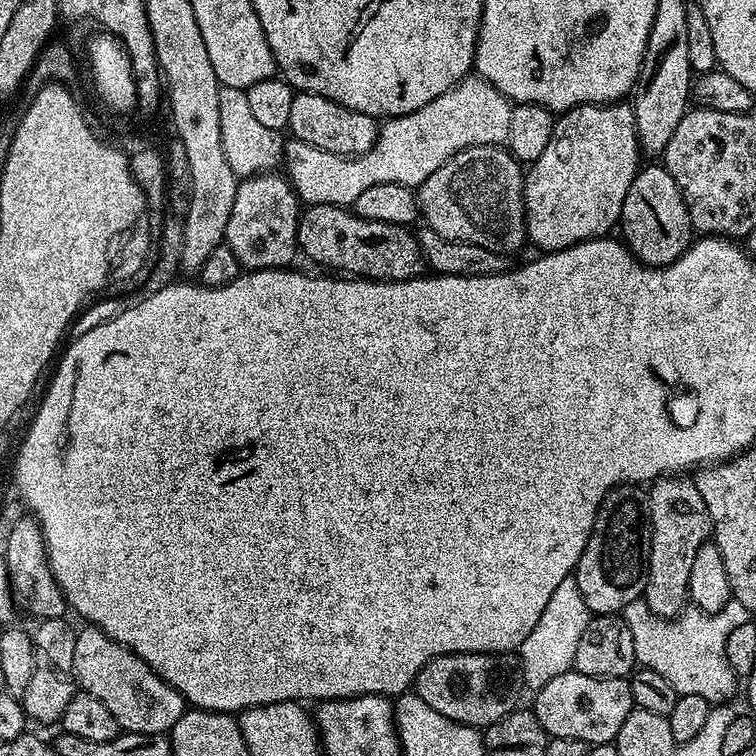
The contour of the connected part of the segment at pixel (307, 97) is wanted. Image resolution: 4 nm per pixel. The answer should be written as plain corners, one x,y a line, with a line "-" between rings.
296,92
291,103
287,131
295,139
318,150
326,150
339,156
361,156
374,146
378,124
373,117
358,110
350,110
330,98
322,98
309,92

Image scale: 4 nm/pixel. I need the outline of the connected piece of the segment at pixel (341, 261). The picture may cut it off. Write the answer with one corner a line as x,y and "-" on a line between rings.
314,204
305,207
300,214
300,225
296,231
296,242
301,253
304,252
316,264
325,264
325,269
340,274
351,274
356,278
370,280
415,280
425,275
424,255
416,241
415,231
411,227
390,222
374,222
362,218
354,210
339,204

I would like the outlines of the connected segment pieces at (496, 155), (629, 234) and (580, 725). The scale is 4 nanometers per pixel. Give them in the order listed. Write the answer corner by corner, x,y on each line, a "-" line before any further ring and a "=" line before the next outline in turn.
487,144
474,146
454,154
445,164
438,166
426,182
415,189
416,201
420,204
420,216
423,223
442,234
444,240
461,240
474,246
486,246
505,254
513,254
526,244
524,226
524,177
525,169
519,160
515,160
507,147
=
659,163
641,167
636,173
630,190
626,190
626,202
622,202
622,214
618,225
619,235
629,250
651,268
664,268
673,264
688,249
694,239
690,214
686,202
670,174
=
578,671
558,674
546,686
535,689
536,701
530,704
542,730
551,738
578,738
589,746
610,744
634,709
632,685
618,676
587,676

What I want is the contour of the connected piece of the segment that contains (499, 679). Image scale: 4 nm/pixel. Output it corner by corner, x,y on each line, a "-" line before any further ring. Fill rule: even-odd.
455,652
436,656
420,667
414,691
455,724
483,730
516,711
522,689
520,661
506,652

